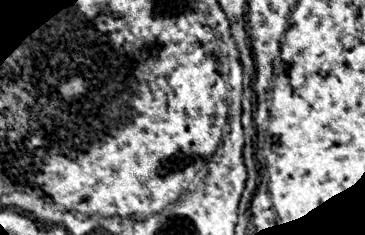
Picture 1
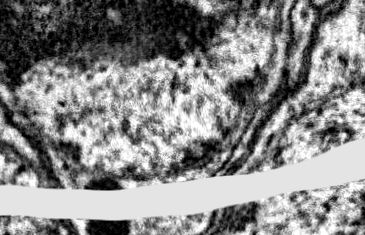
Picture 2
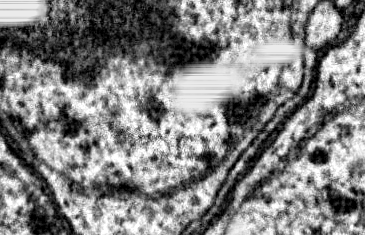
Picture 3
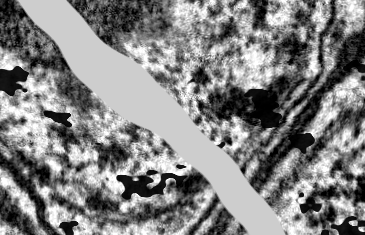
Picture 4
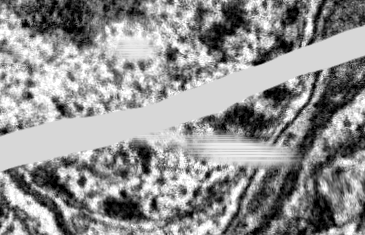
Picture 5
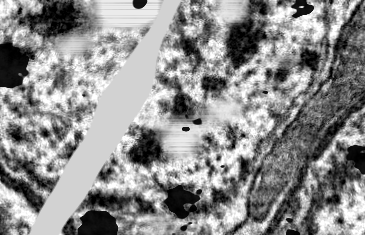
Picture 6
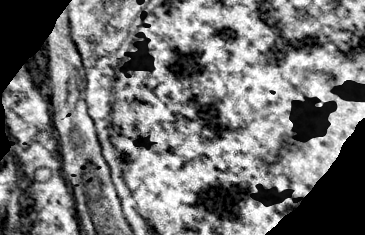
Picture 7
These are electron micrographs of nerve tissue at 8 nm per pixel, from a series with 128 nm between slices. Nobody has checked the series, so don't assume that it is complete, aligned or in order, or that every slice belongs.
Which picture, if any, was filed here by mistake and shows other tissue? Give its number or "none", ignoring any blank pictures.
none

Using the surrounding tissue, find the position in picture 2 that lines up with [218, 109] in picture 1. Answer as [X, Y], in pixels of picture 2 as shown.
[215, 129]

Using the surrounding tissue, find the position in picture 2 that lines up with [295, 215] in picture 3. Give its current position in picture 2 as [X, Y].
[296, 222]

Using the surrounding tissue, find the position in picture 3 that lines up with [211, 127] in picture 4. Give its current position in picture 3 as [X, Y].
[202, 134]

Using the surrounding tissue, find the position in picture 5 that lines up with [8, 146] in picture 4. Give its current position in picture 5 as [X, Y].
[6, 123]

